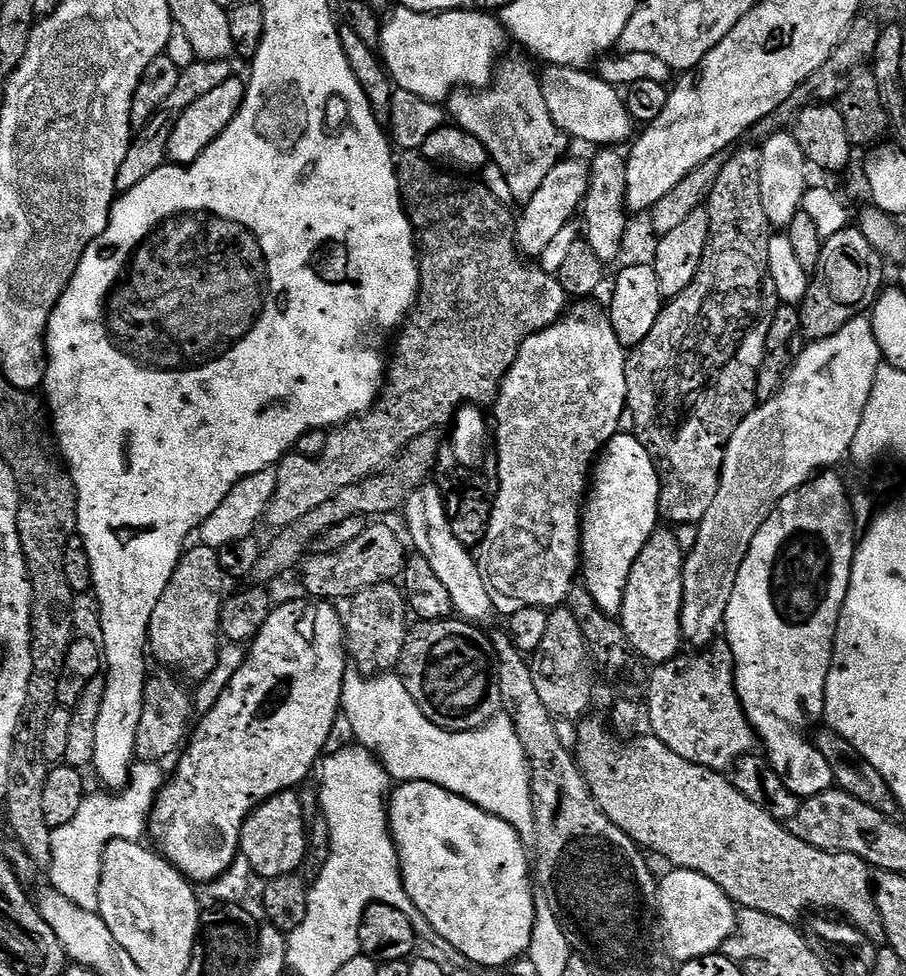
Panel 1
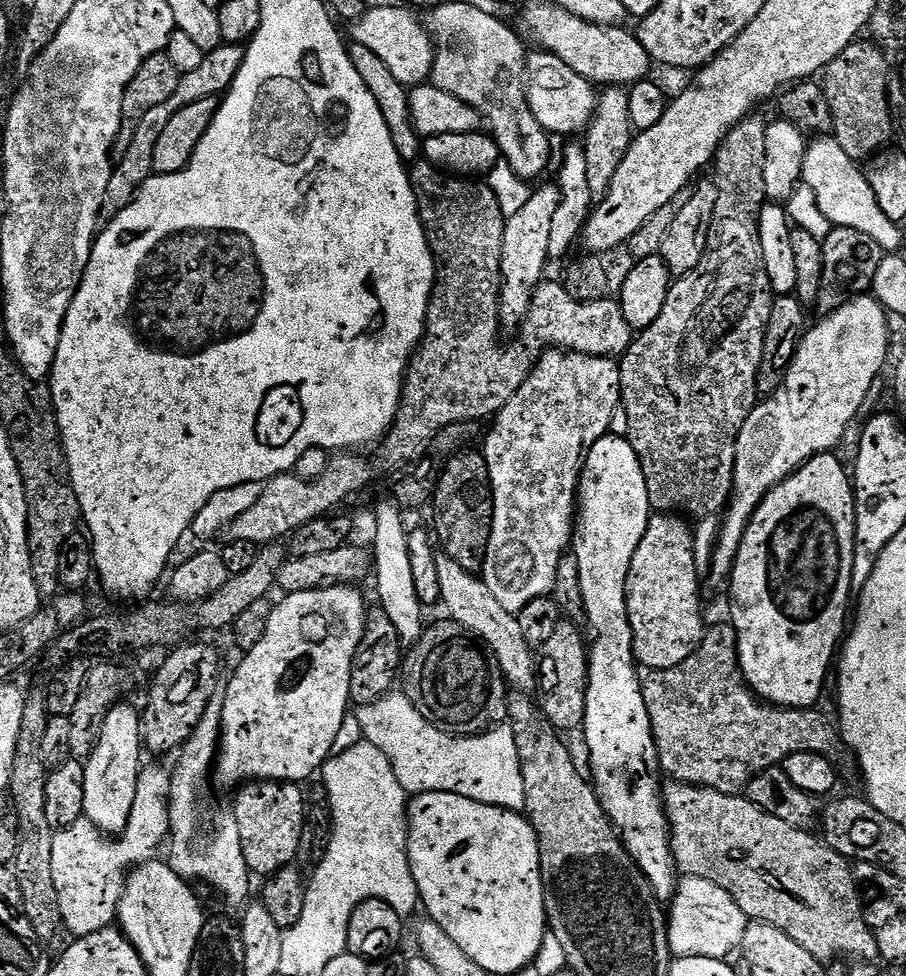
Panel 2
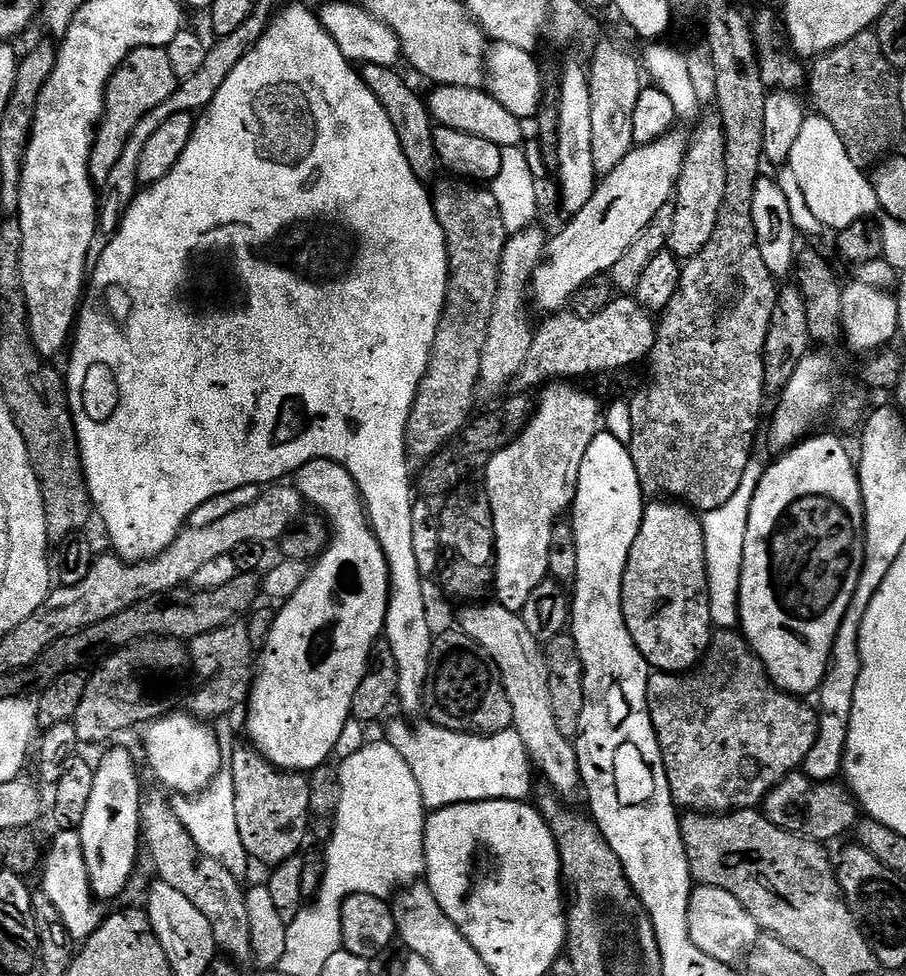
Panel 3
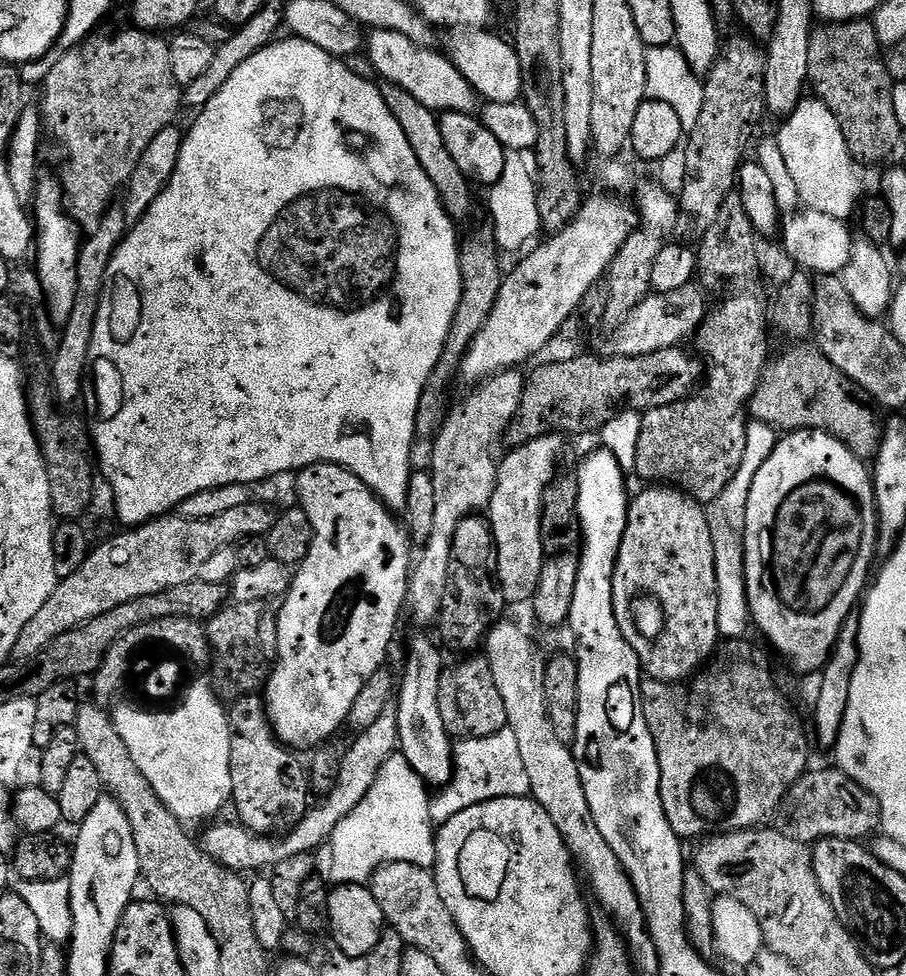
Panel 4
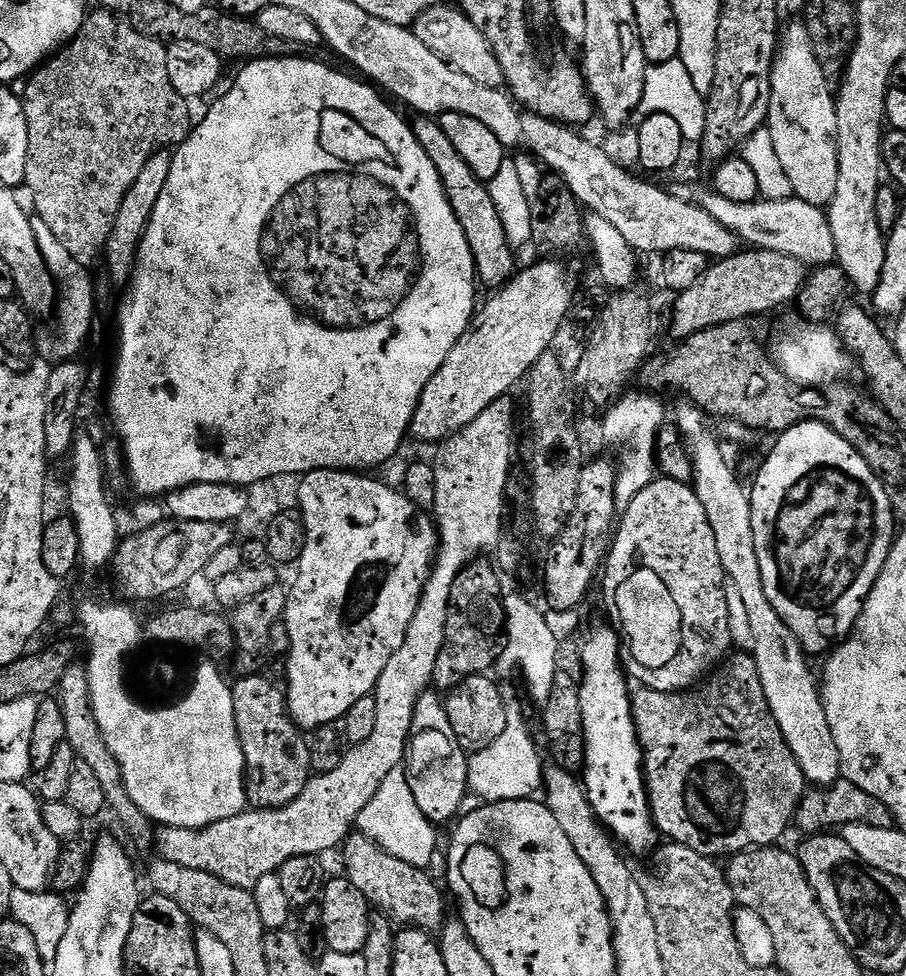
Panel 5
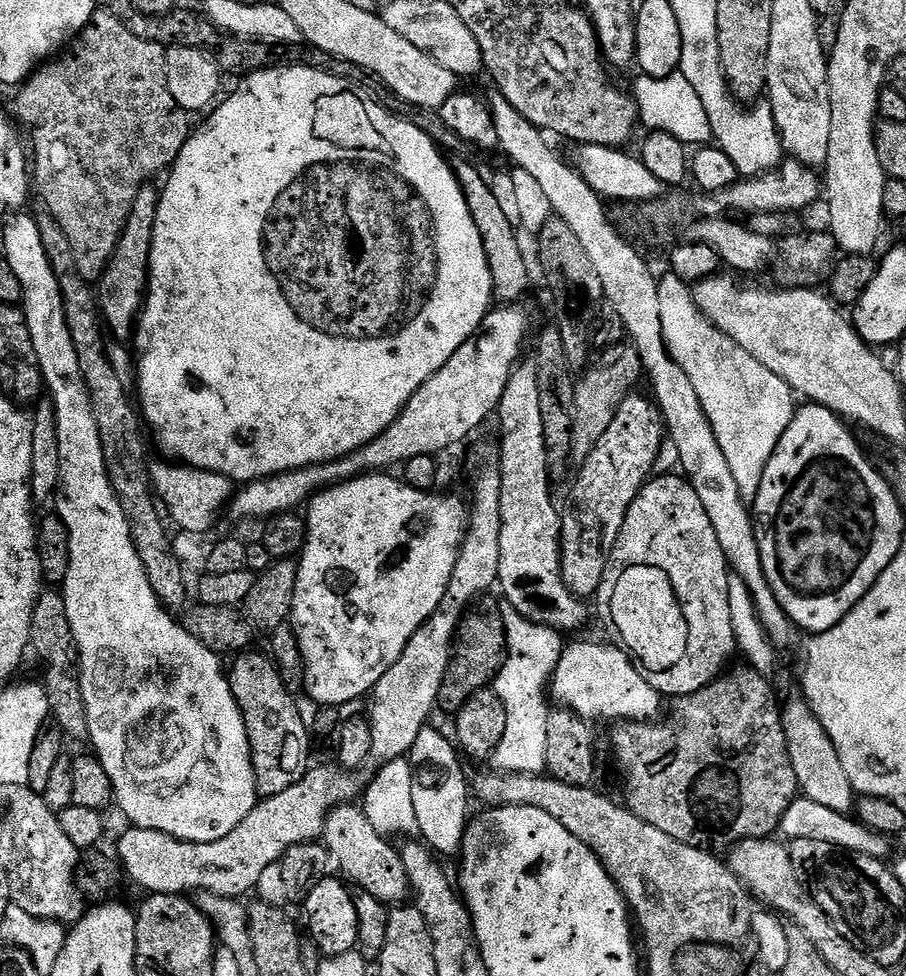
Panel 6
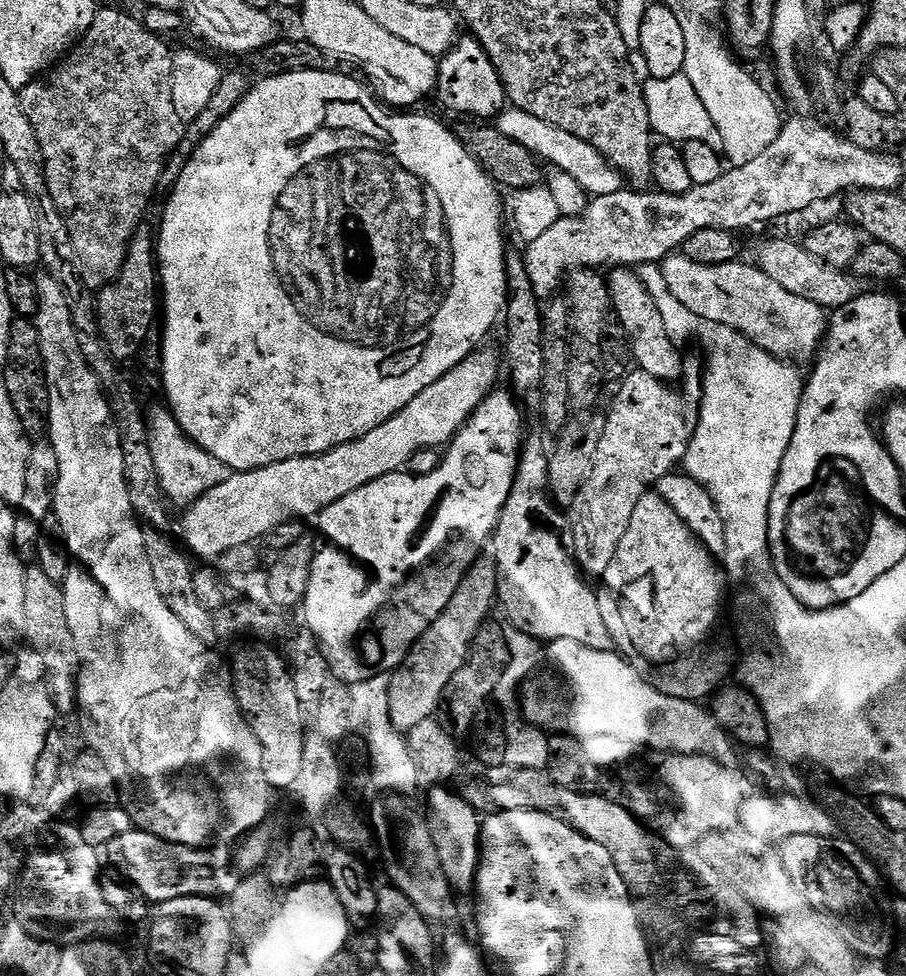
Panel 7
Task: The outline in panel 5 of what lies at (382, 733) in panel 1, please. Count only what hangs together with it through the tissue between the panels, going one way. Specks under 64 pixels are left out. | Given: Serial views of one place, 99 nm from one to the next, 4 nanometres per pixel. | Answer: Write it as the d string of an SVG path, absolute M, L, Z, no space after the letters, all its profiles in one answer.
M513 719L498 734L494 742L485 748L473 751L468 756L468 786L471 795L481 796L481 801L527 800L541 791L546 764L540 761L540 752L536 749L536 740L528 733L522 721Z

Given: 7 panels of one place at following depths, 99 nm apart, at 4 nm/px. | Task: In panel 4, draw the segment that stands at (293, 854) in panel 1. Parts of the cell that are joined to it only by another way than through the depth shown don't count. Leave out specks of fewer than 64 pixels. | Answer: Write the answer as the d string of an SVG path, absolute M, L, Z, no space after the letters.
M263 695L243 696L231 701L227 709L230 722L230 774L232 775L231 807L236 807L235 819L249 828L257 836L271 836L289 832L302 818L310 807L310 793L308 774L305 765L293 749L283 745L272 731L272 724L268 721L268 706Z

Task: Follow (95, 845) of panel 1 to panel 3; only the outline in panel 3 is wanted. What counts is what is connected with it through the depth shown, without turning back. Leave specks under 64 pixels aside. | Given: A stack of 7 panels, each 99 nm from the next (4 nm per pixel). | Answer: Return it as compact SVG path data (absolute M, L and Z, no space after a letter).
M60 830L52 840L52 849L47 849L42 860L42 873L44 872L44 888L42 894L58 910L60 923L68 931L73 941L83 942L100 925L102 912L99 912L97 901L92 895L92 887L88 881L86 862L82 854L82 842L79 831Z

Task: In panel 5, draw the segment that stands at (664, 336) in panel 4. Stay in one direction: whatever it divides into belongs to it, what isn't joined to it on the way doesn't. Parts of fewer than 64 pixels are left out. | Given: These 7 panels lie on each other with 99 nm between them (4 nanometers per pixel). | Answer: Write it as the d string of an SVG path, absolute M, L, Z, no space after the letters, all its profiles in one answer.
M760 248L737 251L736 255L727 256L725 260L709 263L706 274L702 274L690 290L675 297L672 332L676 338L687 338L710 326L763 317L763 312L784 308L791 300L793 303L799 297L805 275L806 265L784 253Z

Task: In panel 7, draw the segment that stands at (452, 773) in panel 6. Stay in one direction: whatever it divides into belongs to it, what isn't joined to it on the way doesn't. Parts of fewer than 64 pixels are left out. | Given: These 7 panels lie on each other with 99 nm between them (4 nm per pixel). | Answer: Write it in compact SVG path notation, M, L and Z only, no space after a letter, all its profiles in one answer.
M451 787L433 788L436 789L428 796L426 823L434 838L434 850L438 850L438 862L442 862L442 871L446 873L453 893L471 893L476 882L476 871L480 869L481 817Z

